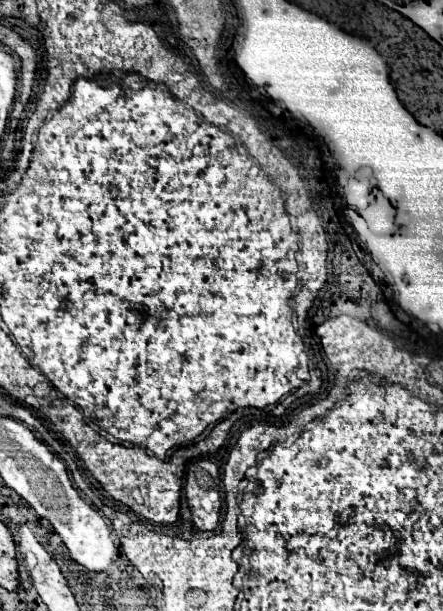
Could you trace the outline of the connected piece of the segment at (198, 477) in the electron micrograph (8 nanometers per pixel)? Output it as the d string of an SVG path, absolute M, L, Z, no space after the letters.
M199 457L187 465L185 495L193 523L203 531L217 529L221 511L221 473L213 459Z

